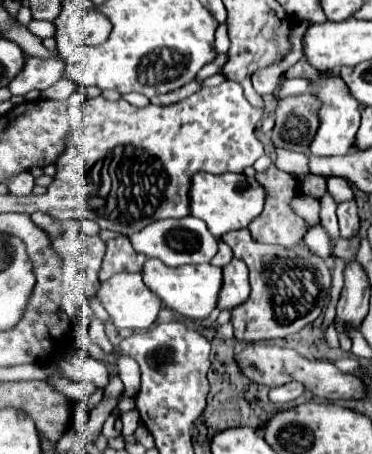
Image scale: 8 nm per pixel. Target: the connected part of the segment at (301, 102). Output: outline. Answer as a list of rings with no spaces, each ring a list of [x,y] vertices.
[[[313,94],[289,96],[277,102],[275,110],[275,128],[273,128],[273,144],[291,152],[309,152],[309,144],[319,128],[319,112],[321,100]]]

